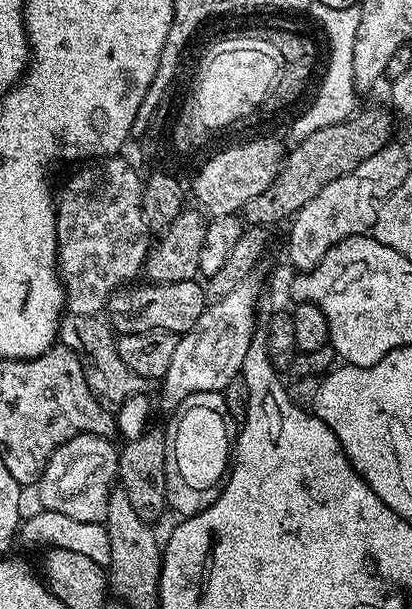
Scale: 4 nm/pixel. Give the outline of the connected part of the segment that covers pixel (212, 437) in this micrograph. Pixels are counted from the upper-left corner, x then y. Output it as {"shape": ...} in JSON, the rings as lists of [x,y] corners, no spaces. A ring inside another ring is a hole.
{"shape":[[[200,391],[196,395],[188,395],[188,399],[184,399],[178,404],[177,409],[173,410],[170,421],[170,429],[165,430],[166,434],[166,503],[171,510],[175,509],[179,514],[179,518],[185,519],[196,515],[200,511],[204,511],[212,503],[216,503],[216,499],[222,494],[222,486],[228,476],[228,470],[232,464],[232,454],[234,451],[234,438],[236,436],[236,419],[228,411],[228,403],[225,396],[221,392],[213,393],[212,391]]]}

